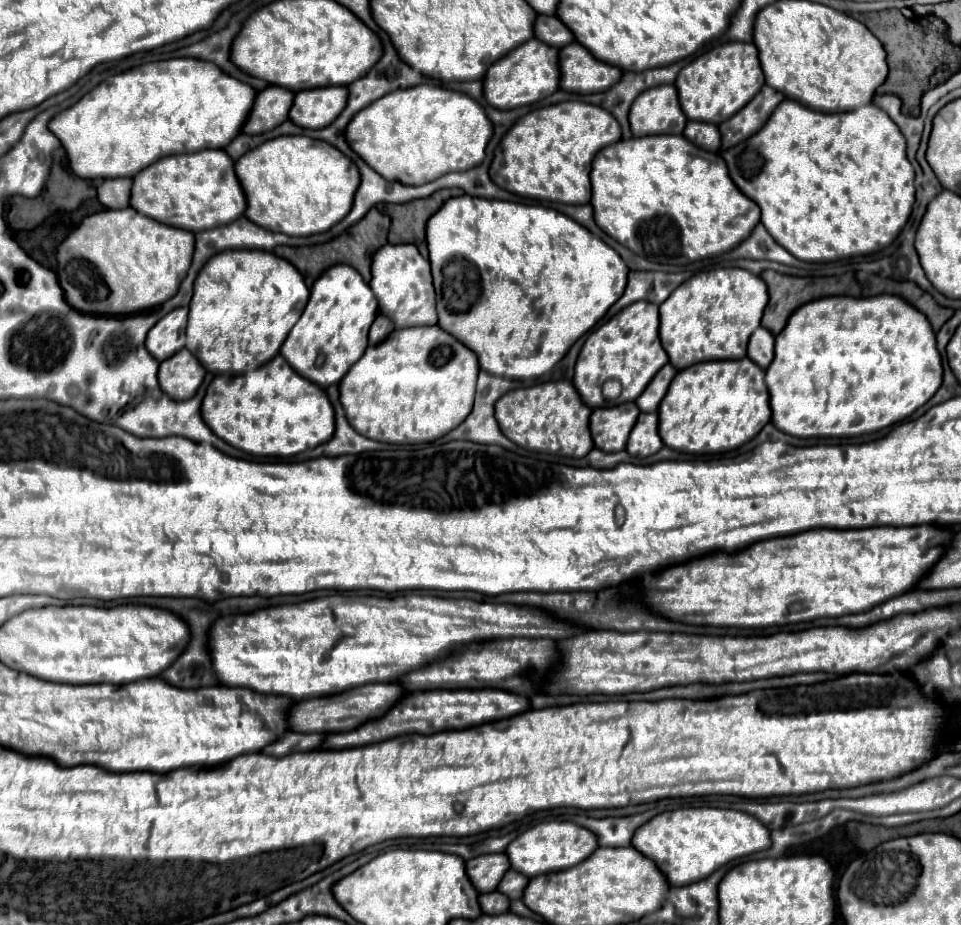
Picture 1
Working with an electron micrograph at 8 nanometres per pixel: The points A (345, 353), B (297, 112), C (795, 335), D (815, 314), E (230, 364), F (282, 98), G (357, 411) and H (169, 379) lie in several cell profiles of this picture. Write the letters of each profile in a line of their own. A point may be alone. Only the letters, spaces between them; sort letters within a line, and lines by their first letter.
A
B
C D
E
F
G
H

